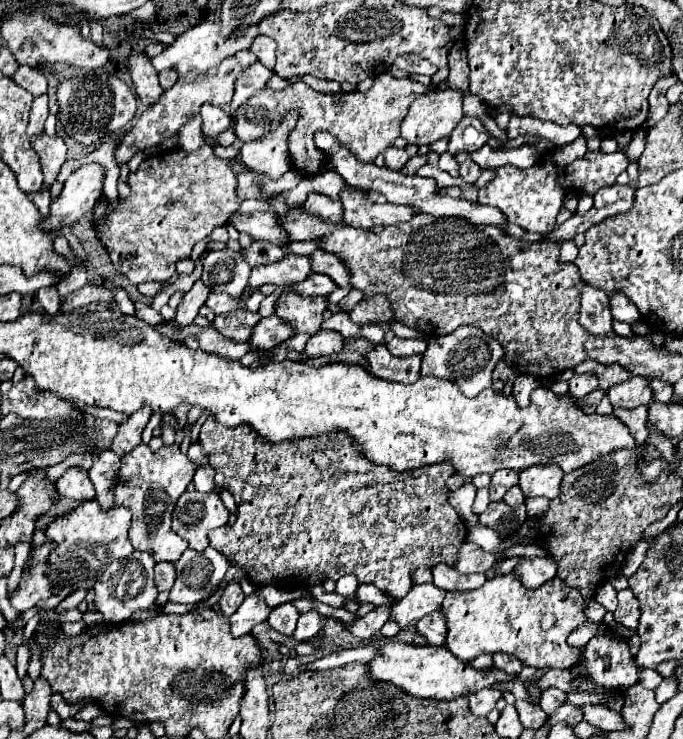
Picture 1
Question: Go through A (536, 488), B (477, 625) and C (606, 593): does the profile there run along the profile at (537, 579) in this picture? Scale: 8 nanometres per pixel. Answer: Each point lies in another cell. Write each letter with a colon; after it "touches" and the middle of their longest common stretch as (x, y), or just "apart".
A: apart
B: touches (531, 588)
C: apart

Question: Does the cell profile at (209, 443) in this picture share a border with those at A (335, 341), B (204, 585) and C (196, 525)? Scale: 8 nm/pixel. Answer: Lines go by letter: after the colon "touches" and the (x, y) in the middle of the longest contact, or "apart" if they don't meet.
A: apart
B: touches (220, 552)
C: touches (211, 530)

